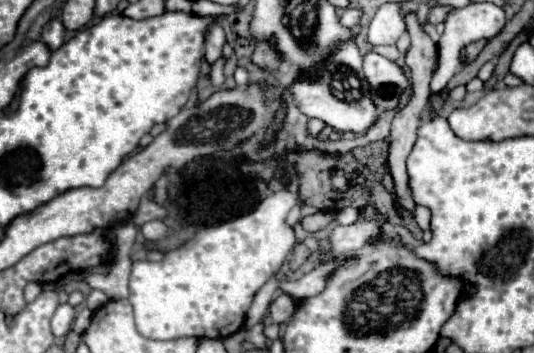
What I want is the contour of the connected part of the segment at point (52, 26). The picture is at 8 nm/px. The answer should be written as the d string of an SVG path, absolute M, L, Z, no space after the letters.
M54 18L54 20L50 20L46 26L44 26L44 30L42 30L42 40L48 44L48 48L50 50L56 50L56 48L60 48L62 46L62 42L64 42L64 24L58 20L58 18Z

